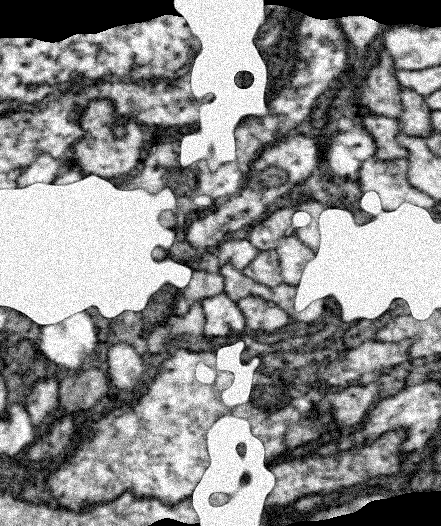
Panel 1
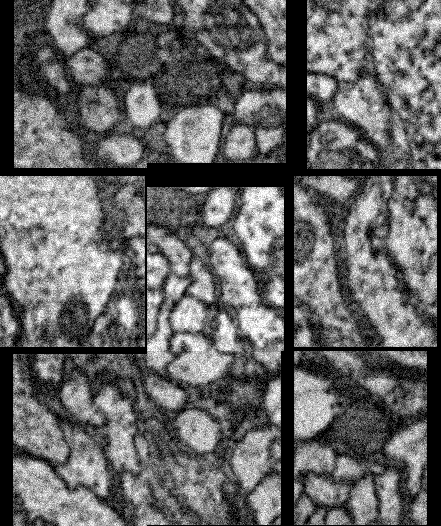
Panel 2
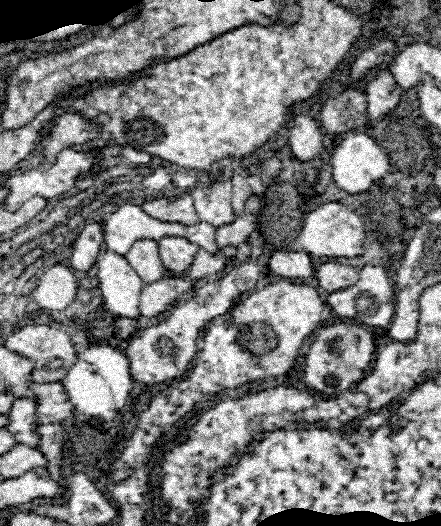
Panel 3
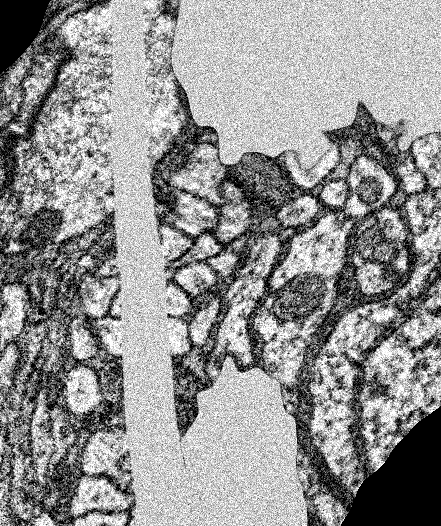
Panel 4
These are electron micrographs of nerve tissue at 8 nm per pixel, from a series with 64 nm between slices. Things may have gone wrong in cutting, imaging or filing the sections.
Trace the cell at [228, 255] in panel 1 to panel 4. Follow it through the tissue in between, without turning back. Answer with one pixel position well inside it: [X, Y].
[229, 260]

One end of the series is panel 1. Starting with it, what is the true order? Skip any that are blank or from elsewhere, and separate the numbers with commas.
1, 3, 2, 4

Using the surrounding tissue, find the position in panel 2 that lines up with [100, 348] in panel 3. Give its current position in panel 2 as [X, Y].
[269, 394]

